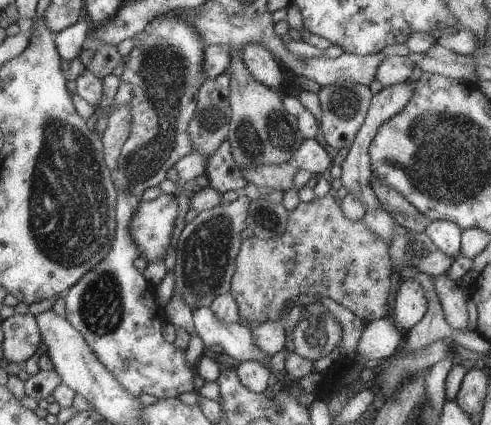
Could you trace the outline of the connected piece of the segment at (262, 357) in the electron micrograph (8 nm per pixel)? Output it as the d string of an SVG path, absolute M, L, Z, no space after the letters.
M202 306L193 311L193 322L198 336L206 346L220 345L224 353L242 363L258 360L270 367L270 356L256 348L252 329L245 322L224 324L216 318L211 306Z

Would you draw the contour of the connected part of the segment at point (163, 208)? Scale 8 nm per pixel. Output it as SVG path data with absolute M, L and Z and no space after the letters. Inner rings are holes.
M160 194L156 200L140 202L130 220L130 236L148 262L162 262L172 246L172 233L180 214L176 195Z

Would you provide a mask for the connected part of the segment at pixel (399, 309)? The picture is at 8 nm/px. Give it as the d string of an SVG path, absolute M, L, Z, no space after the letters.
M404 279L396 293L392 319L402 331L410 331L428 311L428 300L422 284L416 280Z

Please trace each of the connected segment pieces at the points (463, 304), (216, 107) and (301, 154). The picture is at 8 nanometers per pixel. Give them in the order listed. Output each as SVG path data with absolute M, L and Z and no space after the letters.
M448 273L436 278L432 277L432 280L434 280L434 288L442 304L447 324L456 330L468 330L467 301L460 286L448 278Z
M224 72L217 78L207 79L198 90L198 110L191 120L188 131L190 138L192 138L192 150L204 156L207 161L216 152L216 148L220 148L220 144L228 139L228 124L231 116L231 107L228 102L229 88L230 74Z
M305 139L303 144L294 152L292 164L295 169L301 168L315 175L327 175L334 158L326 148L315 139Z

